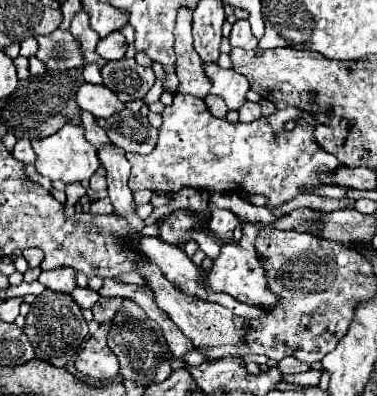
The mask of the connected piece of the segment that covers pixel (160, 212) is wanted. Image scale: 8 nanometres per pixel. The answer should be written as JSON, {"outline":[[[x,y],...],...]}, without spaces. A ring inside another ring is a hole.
{"outline":[[[186,187],[173,194],[172,201],[164,207],[154,208],[153,212],[144,220],[145,225],[151,225],[156,219],[175,211],[176,209],[191,209],[204,214],[206,218],[211,217],[208,206],[210,193],[203,189]]]}

